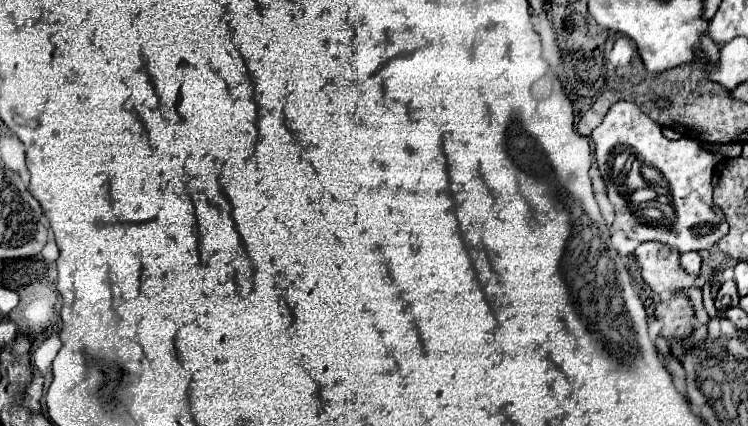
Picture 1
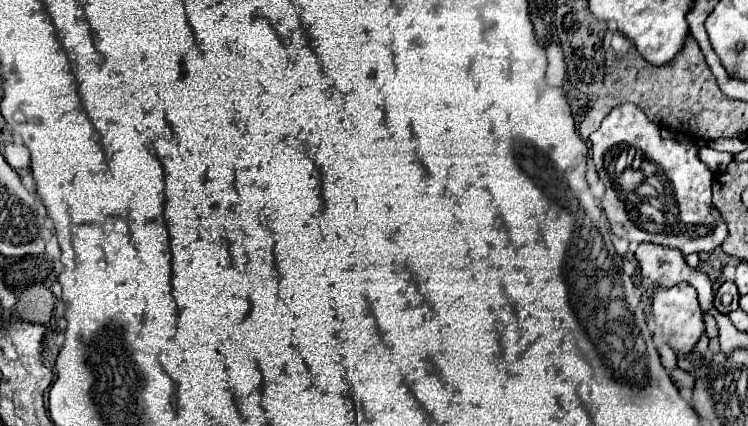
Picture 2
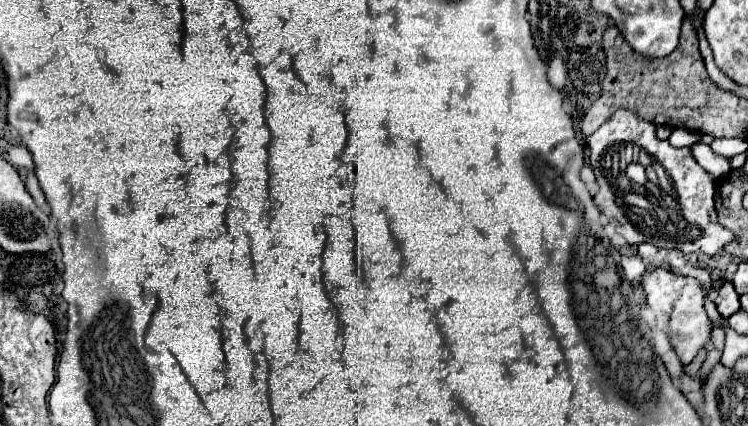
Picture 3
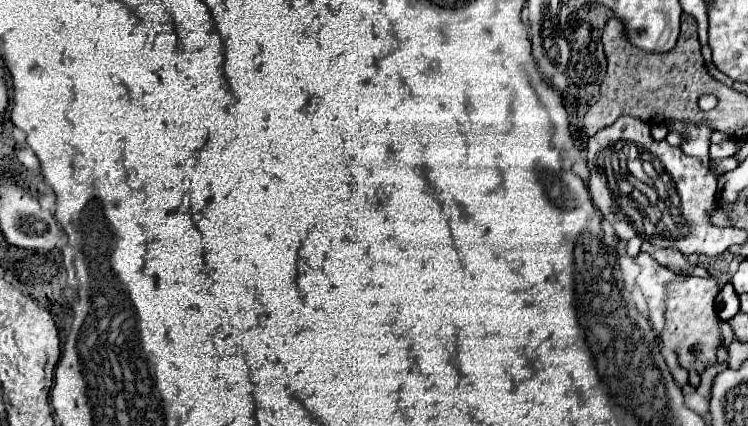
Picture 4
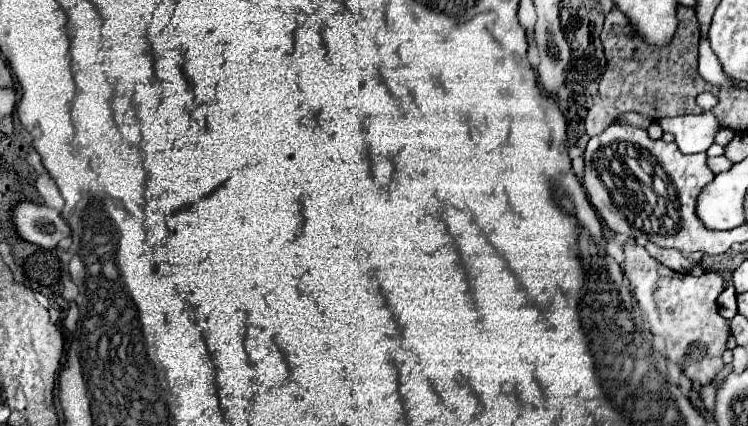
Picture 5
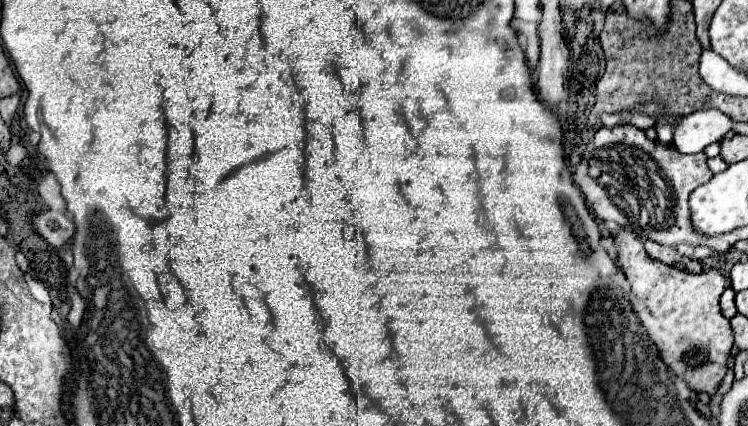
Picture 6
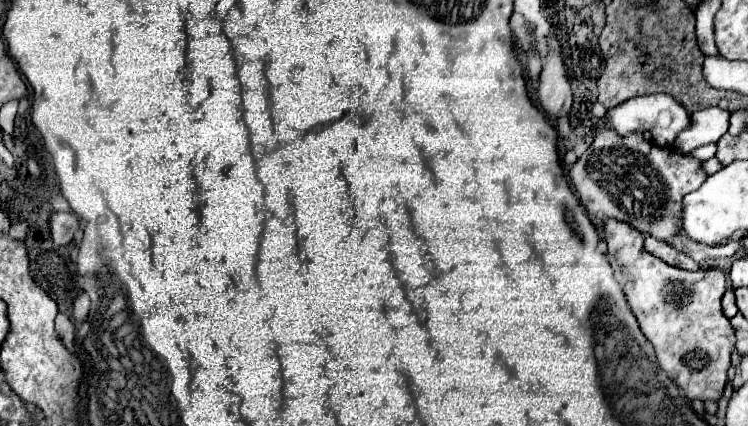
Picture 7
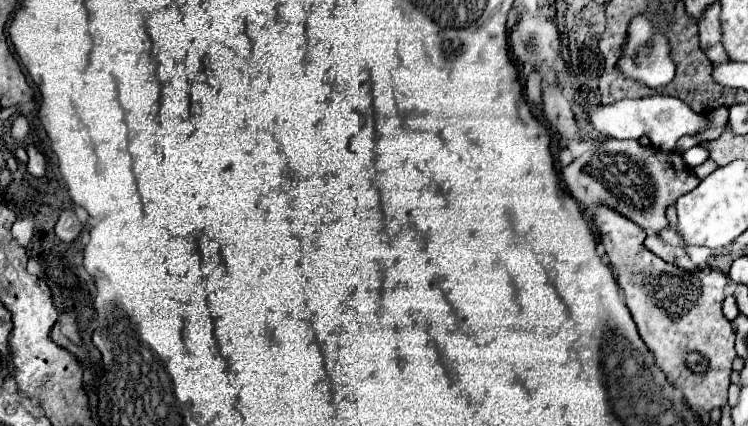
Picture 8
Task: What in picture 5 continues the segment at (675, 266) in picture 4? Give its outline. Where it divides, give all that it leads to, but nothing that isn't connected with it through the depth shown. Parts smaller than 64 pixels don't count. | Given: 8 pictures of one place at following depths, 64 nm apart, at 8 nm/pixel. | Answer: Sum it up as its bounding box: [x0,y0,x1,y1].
[644,242,704,276]

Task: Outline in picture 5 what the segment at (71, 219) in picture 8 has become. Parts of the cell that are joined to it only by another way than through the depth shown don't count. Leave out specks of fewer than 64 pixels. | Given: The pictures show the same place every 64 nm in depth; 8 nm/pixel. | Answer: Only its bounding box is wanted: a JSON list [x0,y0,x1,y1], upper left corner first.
[10,200,68,250]

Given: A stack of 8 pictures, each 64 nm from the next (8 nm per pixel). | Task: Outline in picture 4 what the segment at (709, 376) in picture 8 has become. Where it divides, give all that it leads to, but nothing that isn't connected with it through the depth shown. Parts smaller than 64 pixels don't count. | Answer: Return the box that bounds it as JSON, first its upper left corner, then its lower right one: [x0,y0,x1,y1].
[636,252,722,374]

